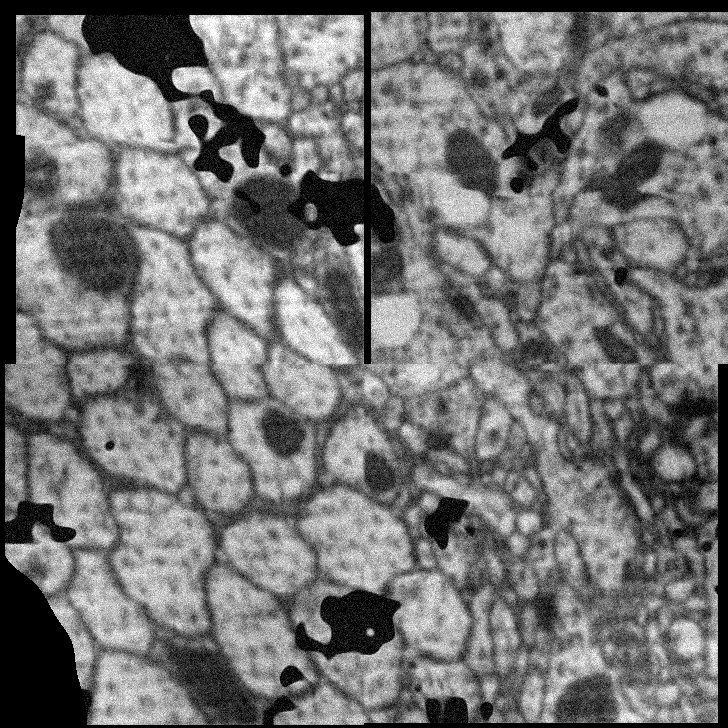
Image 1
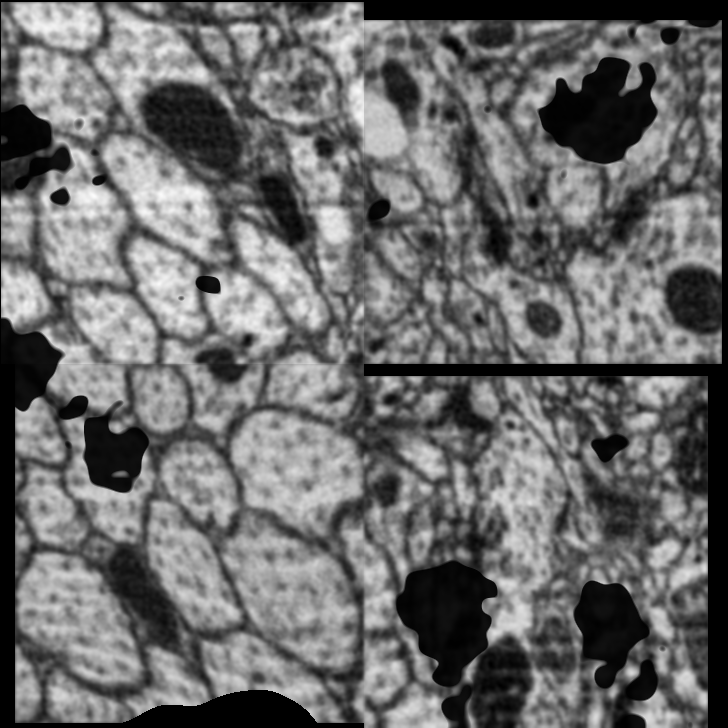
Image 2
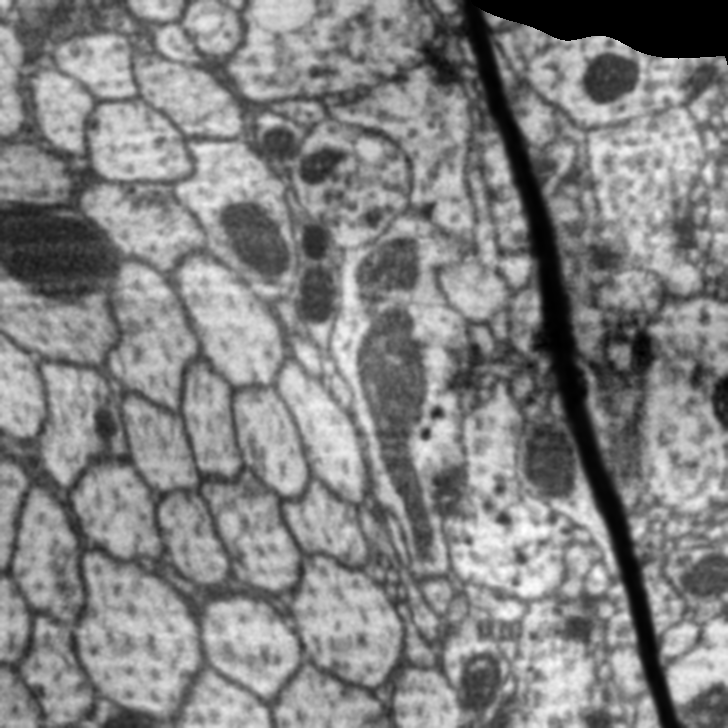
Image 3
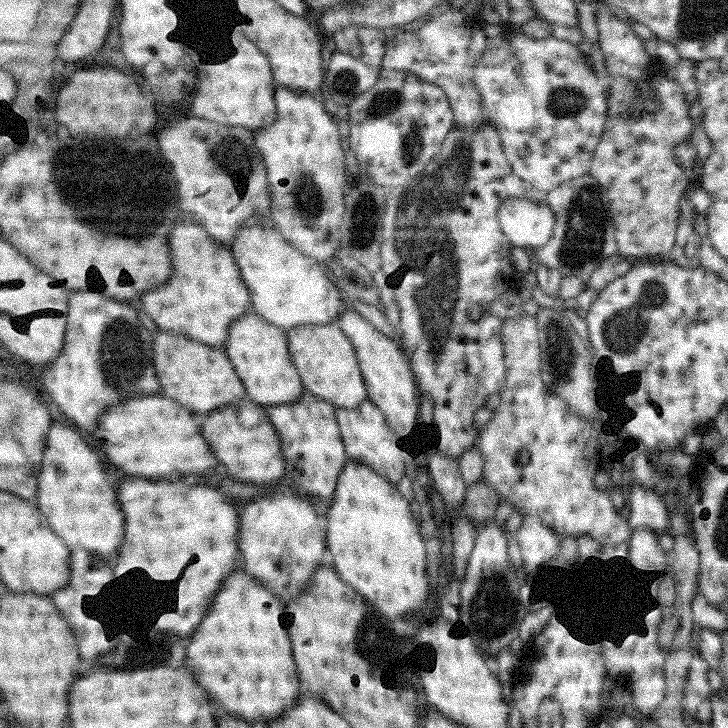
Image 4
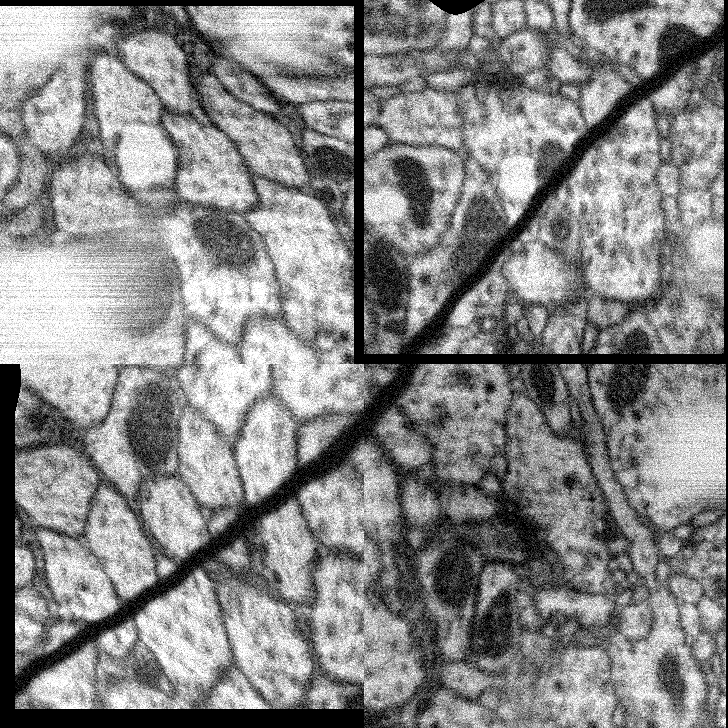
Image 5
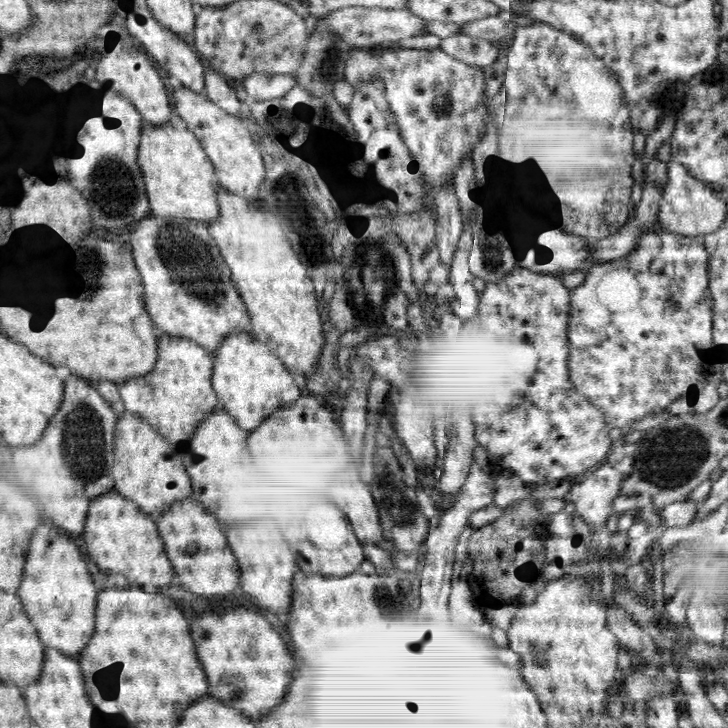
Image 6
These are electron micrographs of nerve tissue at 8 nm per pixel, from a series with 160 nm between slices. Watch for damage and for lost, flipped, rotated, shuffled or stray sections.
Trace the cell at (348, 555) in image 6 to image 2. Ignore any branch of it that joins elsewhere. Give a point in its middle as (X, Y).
(312, 376)

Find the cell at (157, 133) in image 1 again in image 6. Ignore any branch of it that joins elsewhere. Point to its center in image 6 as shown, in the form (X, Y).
(181, 179)

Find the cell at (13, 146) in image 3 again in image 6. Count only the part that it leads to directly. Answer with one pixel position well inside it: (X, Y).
(51, 216)

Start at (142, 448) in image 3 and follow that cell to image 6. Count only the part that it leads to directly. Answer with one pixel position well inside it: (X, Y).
(144, 464)

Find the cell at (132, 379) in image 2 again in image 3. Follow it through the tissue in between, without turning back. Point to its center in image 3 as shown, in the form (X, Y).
(186, 521)

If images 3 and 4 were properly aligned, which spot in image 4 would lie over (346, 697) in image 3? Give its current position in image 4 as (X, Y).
(351, 604)

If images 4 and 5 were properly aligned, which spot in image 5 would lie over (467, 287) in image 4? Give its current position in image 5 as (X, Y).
(458, 349)

